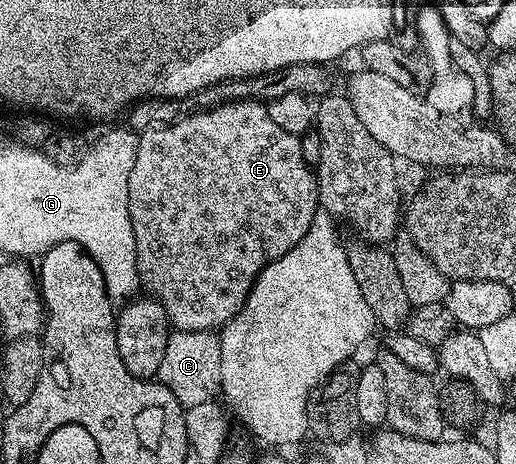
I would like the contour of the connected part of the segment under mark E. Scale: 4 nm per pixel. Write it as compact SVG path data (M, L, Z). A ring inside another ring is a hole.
M240 99L230 103L220 103L209 111L194 111L184 115L179 121L167 127L152 127L150 131L140 132L135 153L135 165L131 165L131 177L127 181L127 197L131 213L131 229L135 229L135 253L137 254L137 277L142 288L145 287L152 298L163 305L170 324L178 331L208 331L220 329L229 323L235 313L245 304L249 290L257 280L257 274L271 261L283 257L311 229L311 221L319 209L317 202L317 180L315 171L305 163L301 156L301 140L298 136L279 129L271 121L269 108L264 102L255 99Z

